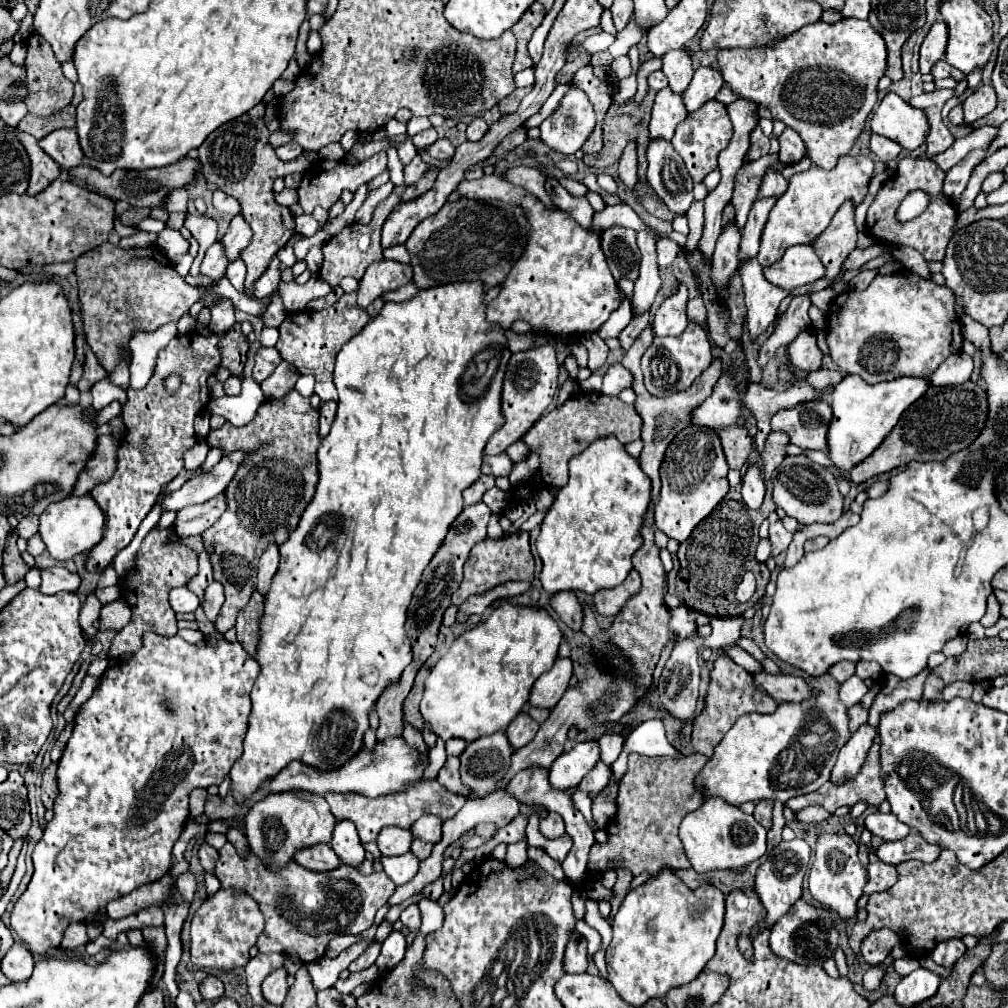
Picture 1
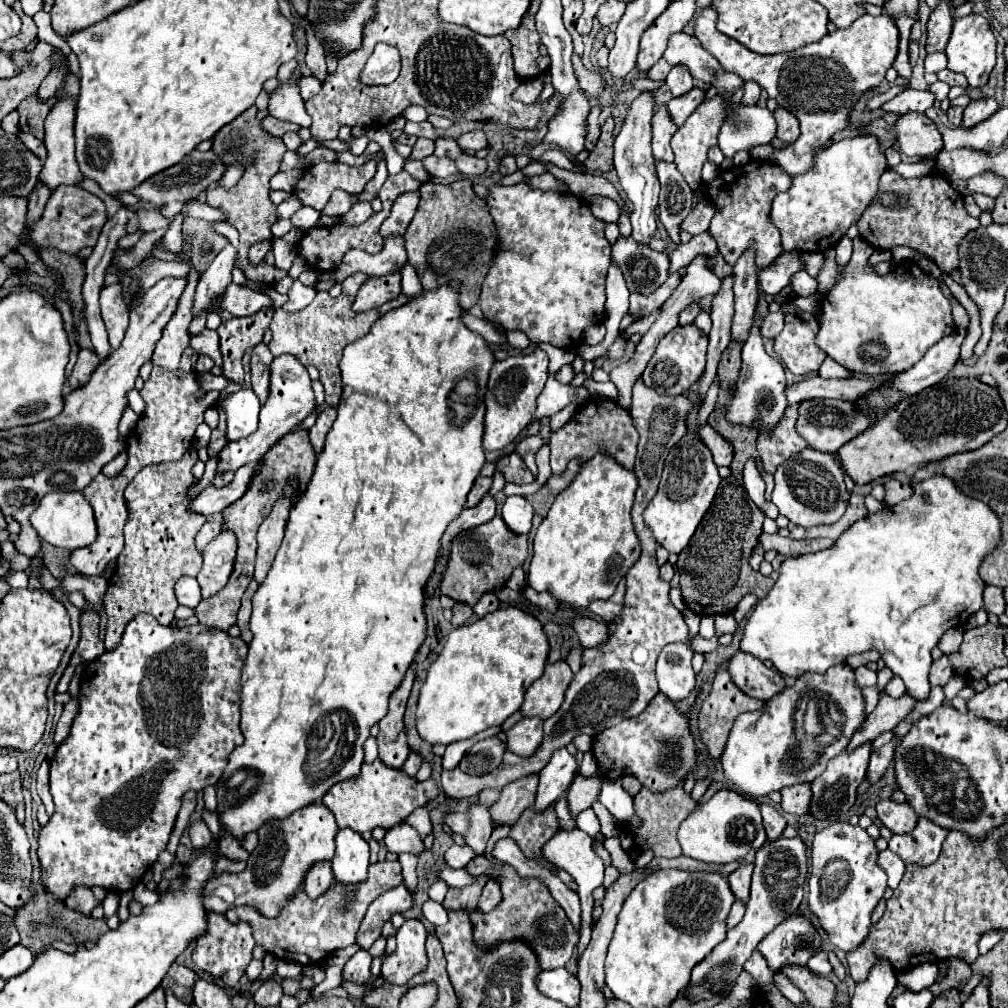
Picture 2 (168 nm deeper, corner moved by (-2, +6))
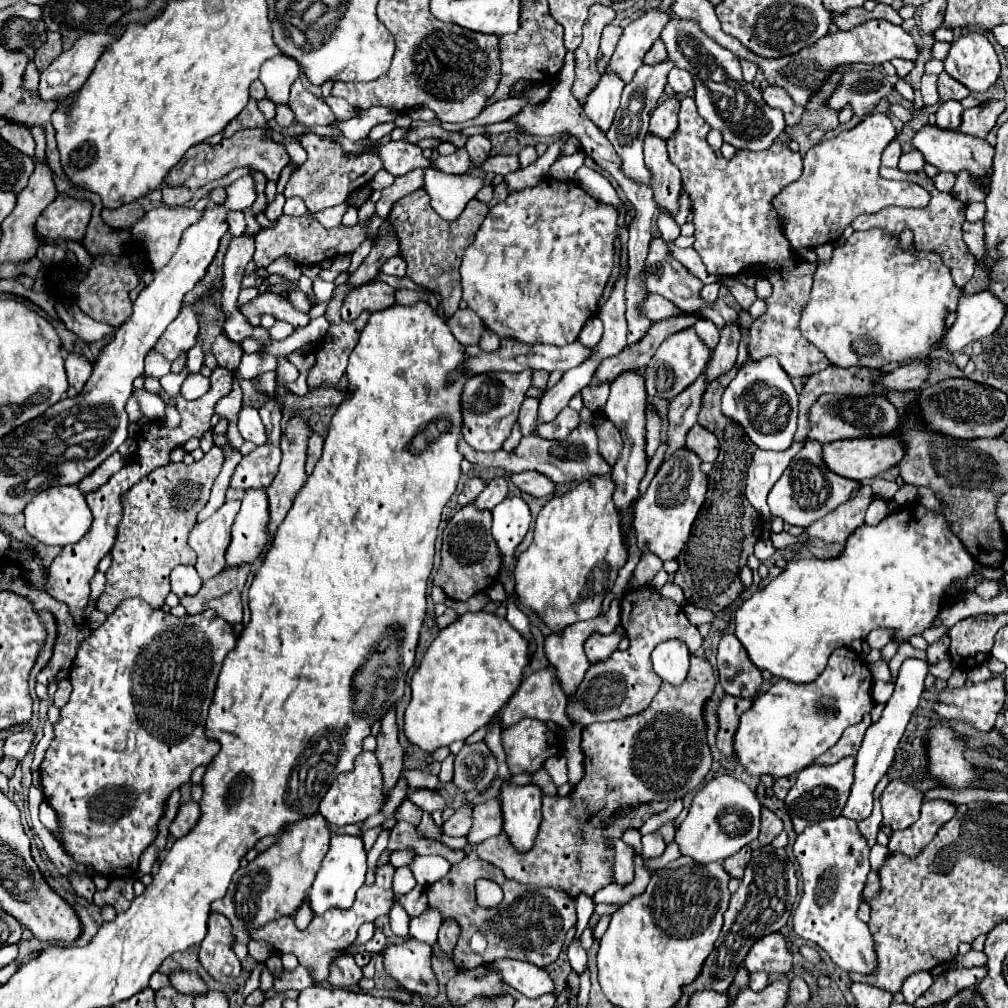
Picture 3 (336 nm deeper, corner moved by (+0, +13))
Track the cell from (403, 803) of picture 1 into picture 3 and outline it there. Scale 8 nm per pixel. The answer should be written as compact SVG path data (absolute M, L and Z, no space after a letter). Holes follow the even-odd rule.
M363 751L357 761L355 761L355 769L351 773L341 773L337 775L337 779L331 783L329 791L325 793L325 797L319 803L319 813L323 813L323 817L337 827L343 827L347 823L363 823L367 817L379 813L383 809L387 801L387 795L383 793L383 777L381 777L381 765L375 757L375 753L367 753Z

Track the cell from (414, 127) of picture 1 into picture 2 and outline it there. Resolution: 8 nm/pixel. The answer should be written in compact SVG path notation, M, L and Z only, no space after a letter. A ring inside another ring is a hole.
M425 120L425 122L419 122L419 124L413 124L413 122L407 122L405 128L403 128L405 134L415 134L415 136L425 136L425 138L431 138L431 140L437 140L437 132L435 128Z

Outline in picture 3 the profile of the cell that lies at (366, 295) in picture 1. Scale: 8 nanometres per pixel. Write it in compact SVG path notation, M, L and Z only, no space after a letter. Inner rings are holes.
M371 281L365 285L359 285L349 291L349 295L343 301L341 317L345 321L353 321L359 317L361 311L379 311L395 305L395 289L389 287L383 281Z

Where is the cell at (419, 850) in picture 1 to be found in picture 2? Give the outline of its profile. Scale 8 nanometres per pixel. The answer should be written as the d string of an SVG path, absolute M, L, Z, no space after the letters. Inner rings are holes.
M417 808L415 812L411 812L411 816L407 816L405 820L409 826L413 826L421 838L425 838L433 828L431 828L431 822L429 822L429 812L425 808Z

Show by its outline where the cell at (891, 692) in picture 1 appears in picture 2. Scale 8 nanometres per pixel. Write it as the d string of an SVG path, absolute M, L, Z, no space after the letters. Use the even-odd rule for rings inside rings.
M881 694L877 708L867 716L867 720L855 732L855 736L851 738L851 744L847 746L847 752L853 752L861 744L873 742L879 734L883 734L887 730L893 730L895 724L899 724L913 708L915 708L915 700L907 694L903 694L897 700Z

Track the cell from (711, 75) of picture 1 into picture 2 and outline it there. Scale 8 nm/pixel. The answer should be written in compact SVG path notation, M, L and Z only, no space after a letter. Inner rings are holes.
M693 88L691 92L687 92L685 96L679 96L679 98L673 98L669 104L667 104L667 110L669 110L669 116L673 120L675 126L683 126L685 120L693 114L693 110L701 104L705 92L699 90L699 88Z

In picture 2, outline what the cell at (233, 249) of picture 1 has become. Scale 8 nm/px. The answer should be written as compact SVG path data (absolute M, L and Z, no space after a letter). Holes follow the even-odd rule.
M229 244L211 262L211 266L203 274L195 290L195 300L191 310L193 318L203 312L221 312L219 304L227 292L227 286L231 284L233 258L235 258L235 248Z

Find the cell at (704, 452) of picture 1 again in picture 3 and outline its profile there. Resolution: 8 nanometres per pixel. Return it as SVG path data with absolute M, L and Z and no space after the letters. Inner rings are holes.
M677 449L665 459L655 473L649 489L639 497L635 505L635 533L637 543L643 551L657 553L663 561L675 559L689 539L691 525L705 501L709 477L701 471L701 459L691 449Z

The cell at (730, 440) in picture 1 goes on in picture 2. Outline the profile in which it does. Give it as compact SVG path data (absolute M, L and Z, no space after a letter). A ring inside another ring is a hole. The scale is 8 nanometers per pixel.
M709 424L699 428L699 438L703 440L703 444L707 444L707 448L711 448L713 460L717 466L729 466L733 460L733 448L731 444L719 436L713 428L709 428Z

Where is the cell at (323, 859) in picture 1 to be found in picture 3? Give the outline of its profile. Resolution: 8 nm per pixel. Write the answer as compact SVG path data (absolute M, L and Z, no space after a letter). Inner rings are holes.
M305 899L305 901L301 903L301 907L297 909L297 913L295 913L297 927L305 929L305 927L311 923L311 919L313 919L313 909L311 909L311 905L309 905L309 899Z

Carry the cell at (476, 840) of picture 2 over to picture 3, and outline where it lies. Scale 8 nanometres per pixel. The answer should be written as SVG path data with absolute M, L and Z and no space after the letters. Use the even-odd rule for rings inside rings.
M463 803L445 823L443 823L443 831L451 837L465 837L473 827L473 805L471 803Z

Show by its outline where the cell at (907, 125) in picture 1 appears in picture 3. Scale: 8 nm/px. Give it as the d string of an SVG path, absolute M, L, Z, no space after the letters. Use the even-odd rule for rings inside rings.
M925 125L913 135L913 145L923 153L925 161L935 165L939 171L951 171L957 175L961 169L967 169L977 179L993 171L993 147L985 139L971 137L961 131L941 129L937 125Z

